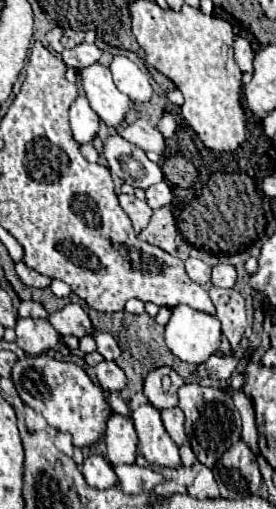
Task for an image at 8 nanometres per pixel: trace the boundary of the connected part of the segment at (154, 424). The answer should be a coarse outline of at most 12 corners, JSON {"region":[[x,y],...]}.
{"region":[[132,411],[138,451],[152,465],[176,469],[178,447],[160,411]]}

